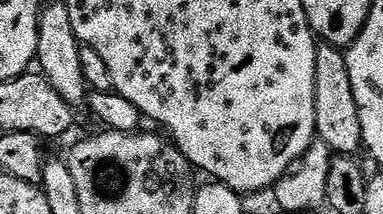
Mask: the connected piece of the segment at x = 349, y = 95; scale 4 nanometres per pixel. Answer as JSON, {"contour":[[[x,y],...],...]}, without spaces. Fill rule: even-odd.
{"contour":[[[321,43],[315,53],[315,125],[317,139],[326,142],[333,153],[356,156],[363,147],[363,125],[359,121],[359,105],[355,101],[355,89],[351,89],[351,73],[347,73],[345,51],[329,43]]]}

